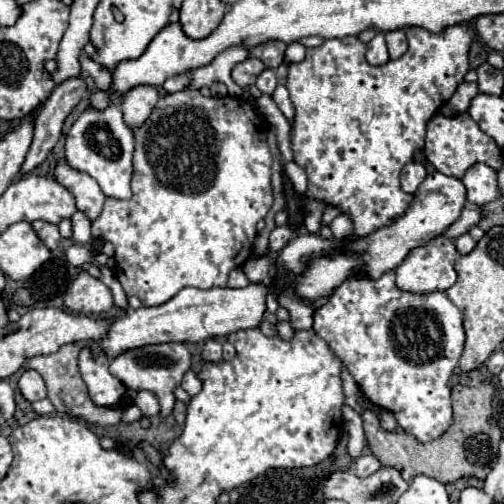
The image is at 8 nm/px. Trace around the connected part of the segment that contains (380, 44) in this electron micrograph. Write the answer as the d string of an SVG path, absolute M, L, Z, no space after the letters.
M377 33L369 43L367 43L367 61L371 65L383 65L389 61L389 53L387 53L387 45L385 45L385 37L383 33Z

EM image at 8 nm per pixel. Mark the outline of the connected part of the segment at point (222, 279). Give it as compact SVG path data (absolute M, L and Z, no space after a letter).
M183 89L183 91L161 97L157 101L153 113L149 115L149 119L141 127L137 127L133 133L135 133L135 155L133 155L135 173L133 173L133 179L131 179L133 197L127 199L127 201L107 199L101 215L97 217L97 221L93 221L93 227L91 227L93 239L113 243L115 261L117 261L117 267L119 267L119 269L115 269L115 275L117 275L119 283L123 285L123 291L127 295L139 297L141 303L145 307L149 307L149 305L163 305L165 301L175 297L185 287L197 287L197 289L225 287L229 271L241 267L251 257L253 239L257 235L257 229L255 229L255 225L259 221L257 217L267 215L267 211L273 205L273 189L271 189L271 163L273 163L273 159L271 159L269 145L267 145L267 123L265 123L265 119L259 117L257 111L253 109L253 105L245 99L203 97L197 89Z

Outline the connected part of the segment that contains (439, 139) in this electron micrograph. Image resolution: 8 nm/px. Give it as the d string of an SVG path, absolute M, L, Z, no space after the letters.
M437 113L429 123L427 123L427 137L425 137L425 149L423 149L427 161L443 175L451 175L461 179L465 171L473 163L485 163L495 171L503 169L503 153L497 147L497 143L471 121L469 113L459 113L453 117L445 117Z

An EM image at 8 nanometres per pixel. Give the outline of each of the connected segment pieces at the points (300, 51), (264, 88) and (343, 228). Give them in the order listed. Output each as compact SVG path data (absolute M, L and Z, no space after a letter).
M291 43L285 51L285 59L289 63L299 63L299 61L303 61L303 57L305 57L305 47L299 43Z
M265 69L265 71L257 77L257 83L255 83L255 85L259 87L259 91L261 91L261 93L271 95L271 93L275 91L275 87L277 87L277 79L275 79L273 69Z
M339 215L335 217L335 221L331 223L331 231L335 233L335 237L347 237L347 233L353 229L353 223L347 215Z

